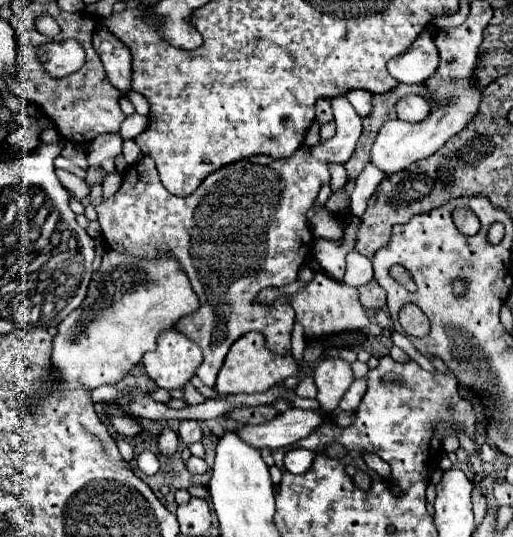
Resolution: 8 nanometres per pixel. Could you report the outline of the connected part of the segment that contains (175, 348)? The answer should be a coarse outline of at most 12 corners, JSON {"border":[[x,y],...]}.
{"border":[[175,329],[143,355],[163,389],[183,387],[201,361],[199,345]]}

